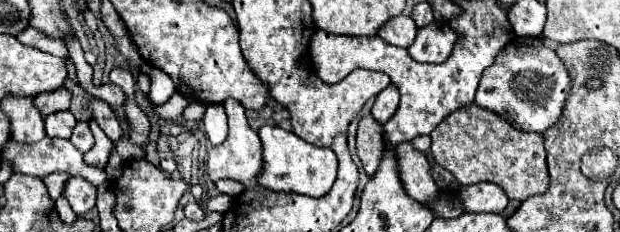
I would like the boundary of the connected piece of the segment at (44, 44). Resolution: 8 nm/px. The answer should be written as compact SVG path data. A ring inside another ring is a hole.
M28 27L20 37L18 37L24 45L30 45L30 47L36 47L44 53L50 53L50 55L60 55L62 59L68 59L68 51L66 51L66 45L64 41L56 39L56 37L50 37L34 27Z

